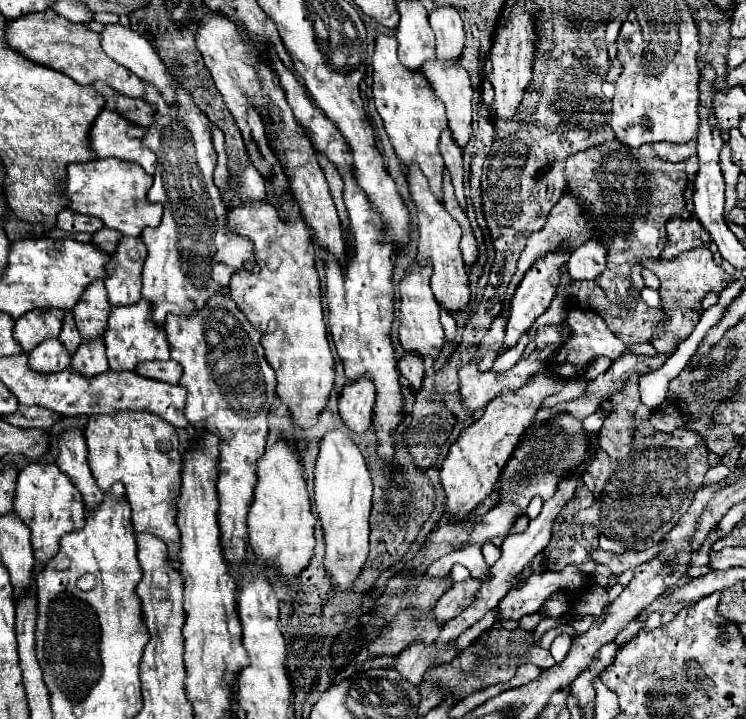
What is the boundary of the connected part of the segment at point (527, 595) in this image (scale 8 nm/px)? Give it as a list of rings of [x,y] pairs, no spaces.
[[[564,567],[562,571],[532,573],[524,587],[512,589],[498,605],[498,613],[504,619],[520,619],[522,615],[536,613],[542,603],[558,589],[576,589],[584,583],[584,573],[578,567]]]

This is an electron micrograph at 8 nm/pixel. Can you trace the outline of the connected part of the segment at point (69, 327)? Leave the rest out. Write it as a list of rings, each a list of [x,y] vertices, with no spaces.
[[[66,311],[66,321],[64,321],[64,327],[62,327],[62,333],[60,333],[60,343],[68,349],[70,355],[76,353],[76,349],[82,345],[82,337],[78,333],[78,329],[74,329],[74,321],[72,321],[72,313]]]

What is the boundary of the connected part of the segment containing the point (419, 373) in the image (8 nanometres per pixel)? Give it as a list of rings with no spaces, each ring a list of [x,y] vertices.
[[[406,353],[406,355],[398,361],[398,369],[400,369],[400,375],[406,379],[406,383],[408,383],[414,391],[420,391],[420,389],[422,389],[424,363],[422,363],[420,357],[414,357],[414,353]]]

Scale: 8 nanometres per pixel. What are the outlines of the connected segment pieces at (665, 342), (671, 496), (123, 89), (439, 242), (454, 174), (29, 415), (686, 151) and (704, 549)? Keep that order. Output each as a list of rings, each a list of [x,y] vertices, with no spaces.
[[[708,247],[702,249],[694,249],[690,253],[682,253],[682,257],[674,259],[674,261],[658,261],[658,259],[646,259],[640,261],[642,269],[652,271],[654,275],[658,275],[660,279],[660,301],[662,301],[662,311],[668,317],[668,323],[664,327],[660,327],[658,331],[654,331],[652,337],[652,345],[656,347],[656,351],[670,351],[676,349],[678,343],[676,341],[684,341],[696,327],[698,323],[698,309],[700,309],[700,301],[708,291],[716,291],[720,293],[726,285],[724,275],[720,265],[716,265],[712,253]]]
[[[644,421],[634,433],[634,449],[626,461],[610,461],[608,453],[602,449],[596,453],[596,459],[584,473],[584,485],[594,493],[594,505],[590,509],[580,511],[576,515],[576,523],[588,525],[592,519],[592,525],[598,525],[598,531],[606,531],[608,537],[620,541],[628,549],[656,545],[688,511],[690,501],[694,499],[694,493],[700,489],[708,469],[708,447],[698,431],[680,427],[674,433],[658,433],[652,429],[650,421]]]
[[[48,9],[46,13],[20,17],[18,21],[8,21],[6,41],[12,45],[12,49],[20,51],[30,61],[50,67],[54,71],[60,71],[60,73],[68,75],[70,79],[74,79],[78,85],[92,85],[94,81],[102,79],[112,89],[116,89],[118,93],[122,93],[126,97],[144,97],[142,81],[134,73],[130,73],[126,67],[112,61],[102,51],[100,33],[90,31],[82,23],[72,23],[52,9]]]
[[[410,165],[410,169],[406,169],[406,179],[410,185],[410,195],[416,203],[418,209],[418,259],[422,265],[432,265],[434,273],[430,277],[430,287],[432,293],[436,297],[436,301],[448,311],[448,313],[458,313],[464,311],[468,301],[470,301],[470,281],[466,275],[466,265],[462,259],[462,251],[460,251],[460,237],[462,237],[462,229],[458,225],[458,221],[454,221],[450,217],[450,213],[446,213],[444,205],[432,197],[428,185],[426,185],[426,177],[422,177],[422,173],[418,173],[416,165]]]
[[[446,129],[440,137],[440,145],[438,145],[438,151],[444,159],[444,165],[446,169],[450,171],[450,179],[452,179],[452,185],[456,189],[456,199],[462,207],[462,211],[466,211],[466,197],[464,197],[464,171],[462,171],[462,151],[454,145],[452,137],[450,137],[450,131]]]
[[[18,407],[18,413],[14,413],[14,417],[4,417],[4,421],[8,421],[10,425],[16,425],[20,429],[30,429],[30,427],[40,427],[40,429],[48,429],[54,425],[54,421],[58,421],[62,415],[50,411],[50,409],[42,409],[42,407]]]
[[[662,141],[662,143],[654,143],[652,147],[654,147],[654,151],[658,153],[660,159],[670,161],[670,163],[678,163],[678,161],[690,157],[690,155],[696,155],[696,145],[694,145],[694,141],[688,141],[688,143],[682,143],[682,145]]]
[[[708,535],[706,543],[704,543],[696,553],[692,553],[692,557],[690,557],[690,561],[688,561],[688,567],[706,565],[706,563],[708,563],[708,555],[710,555],[710,547],[712,547],[712,543],[718,541],[718,539],[722,539],[722,535]]]

